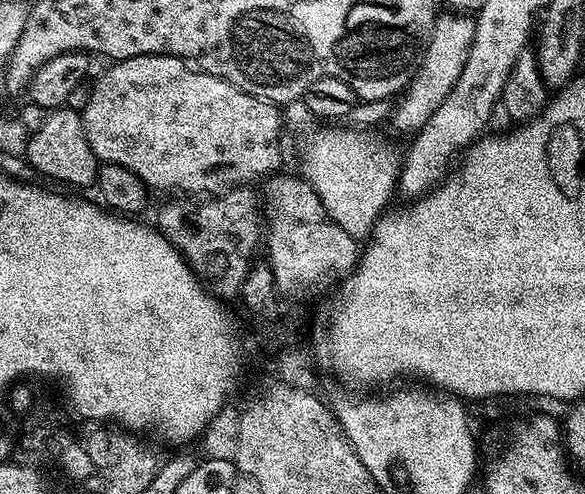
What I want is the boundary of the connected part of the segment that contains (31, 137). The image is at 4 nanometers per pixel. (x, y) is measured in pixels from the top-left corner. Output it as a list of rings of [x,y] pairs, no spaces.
[[[69,108],[53,109],[46,124],[42,124],[38,132],[28,134],[26,140],[28,140],[26,161],[37,175],[45,174],[56,182],[69,182],[72,186],[91,187],[95,183],[98,159],[86,140],[81,111]]]

